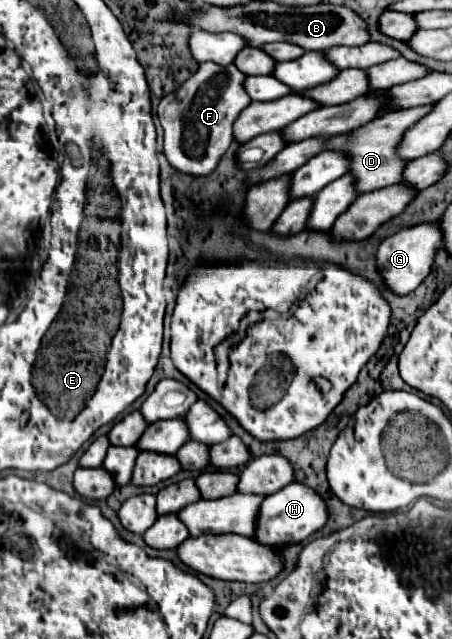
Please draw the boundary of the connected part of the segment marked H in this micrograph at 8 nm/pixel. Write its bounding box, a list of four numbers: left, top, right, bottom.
[253,482,327,548]

